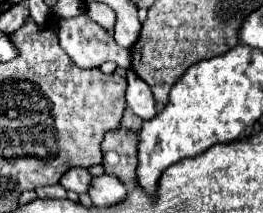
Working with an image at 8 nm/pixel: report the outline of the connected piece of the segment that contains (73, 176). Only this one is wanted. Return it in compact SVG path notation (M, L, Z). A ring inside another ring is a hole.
M73 167L69 169L63 177L61 177L61 185L67 189L67 191L75 191L75 193L87 193L89 191L89 185L91 185L91 179L93 175L87 171L87 169L79 169L79 167Z

